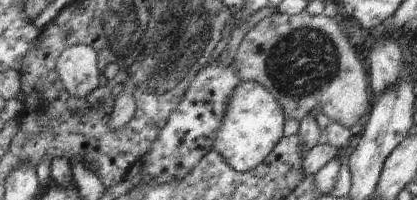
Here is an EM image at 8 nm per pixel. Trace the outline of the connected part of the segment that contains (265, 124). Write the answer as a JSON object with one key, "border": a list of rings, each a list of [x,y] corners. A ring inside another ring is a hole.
{"border":[[[242,80],[228,103],[227,110],[216,132],[213,149],[230,167],[239,172],[247,172],[258,167],[282,139],[286,121],[282,106],[274,96],[259,83]]]}

